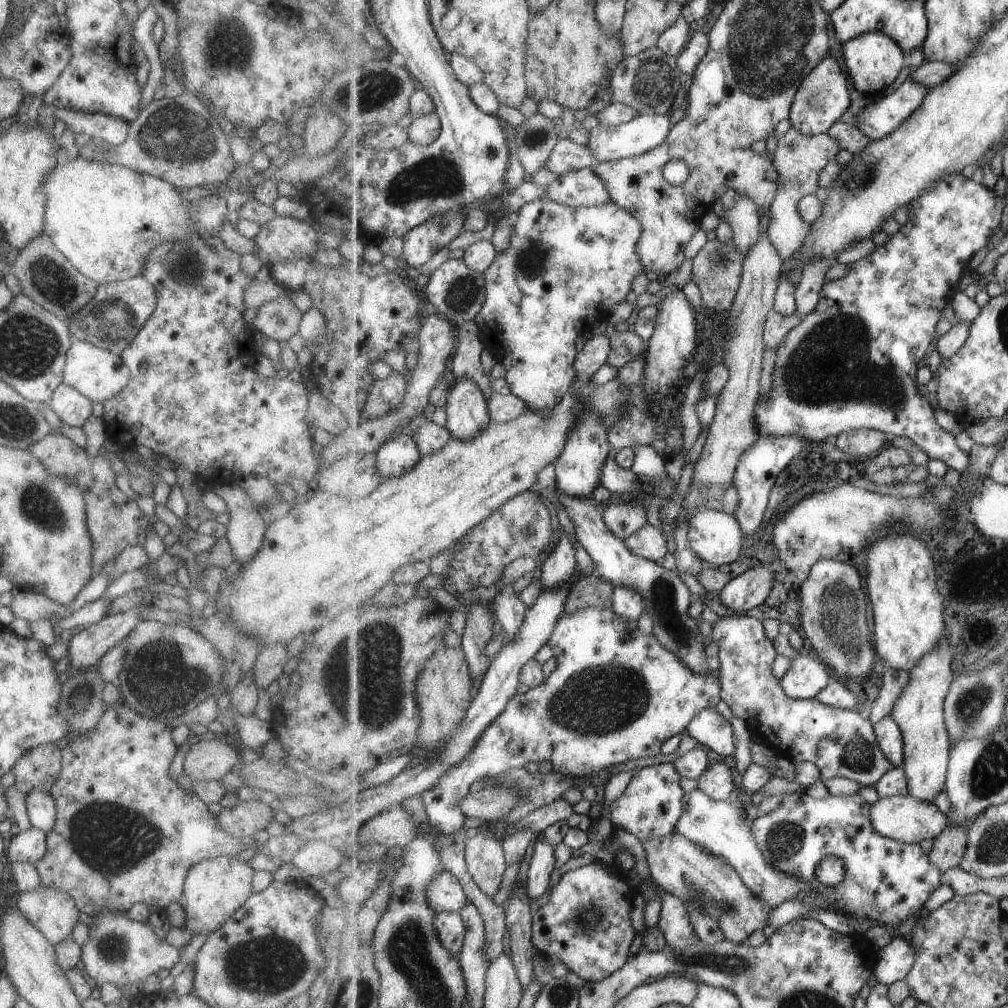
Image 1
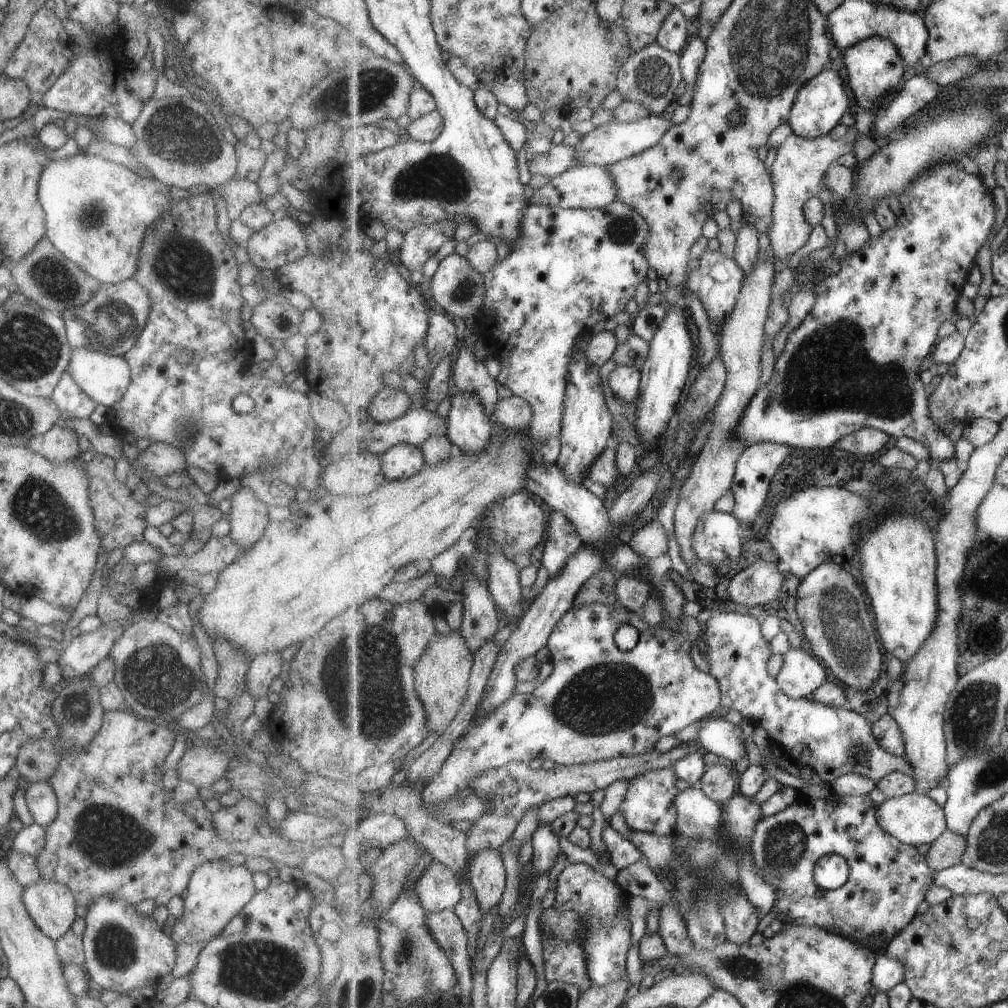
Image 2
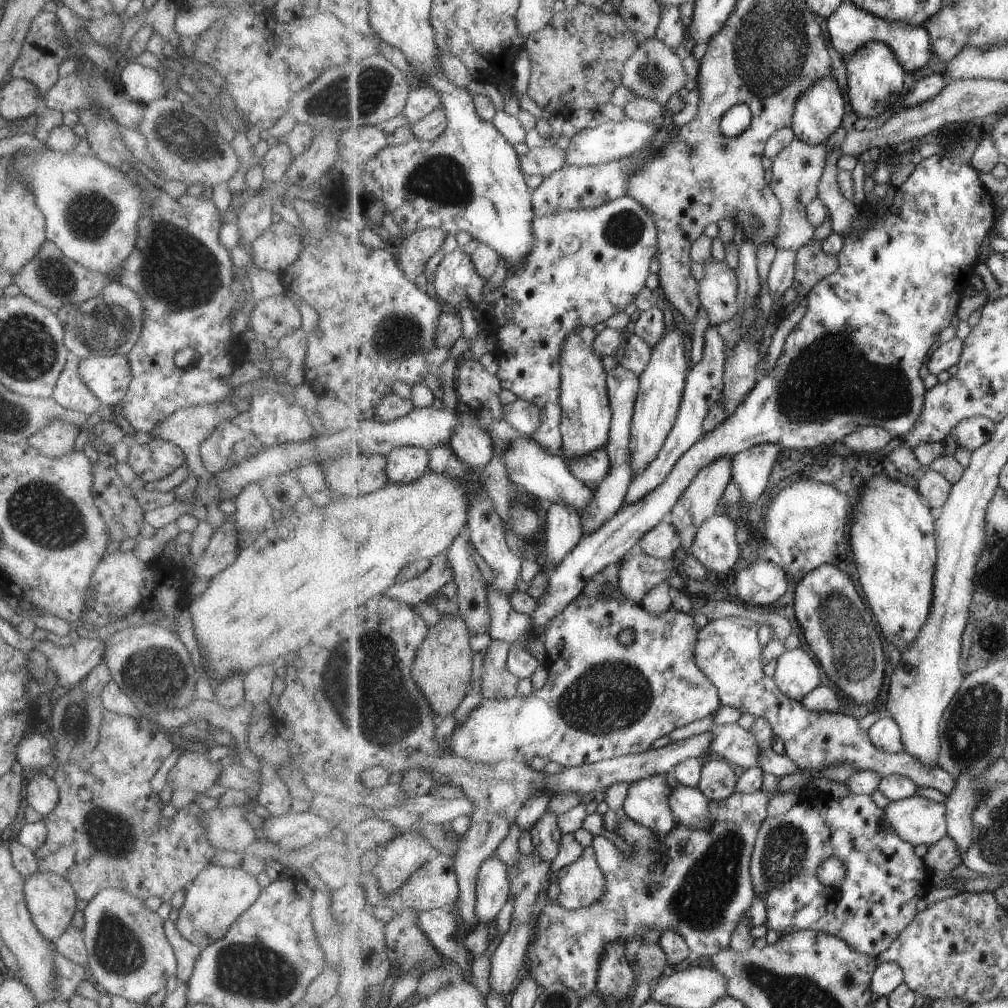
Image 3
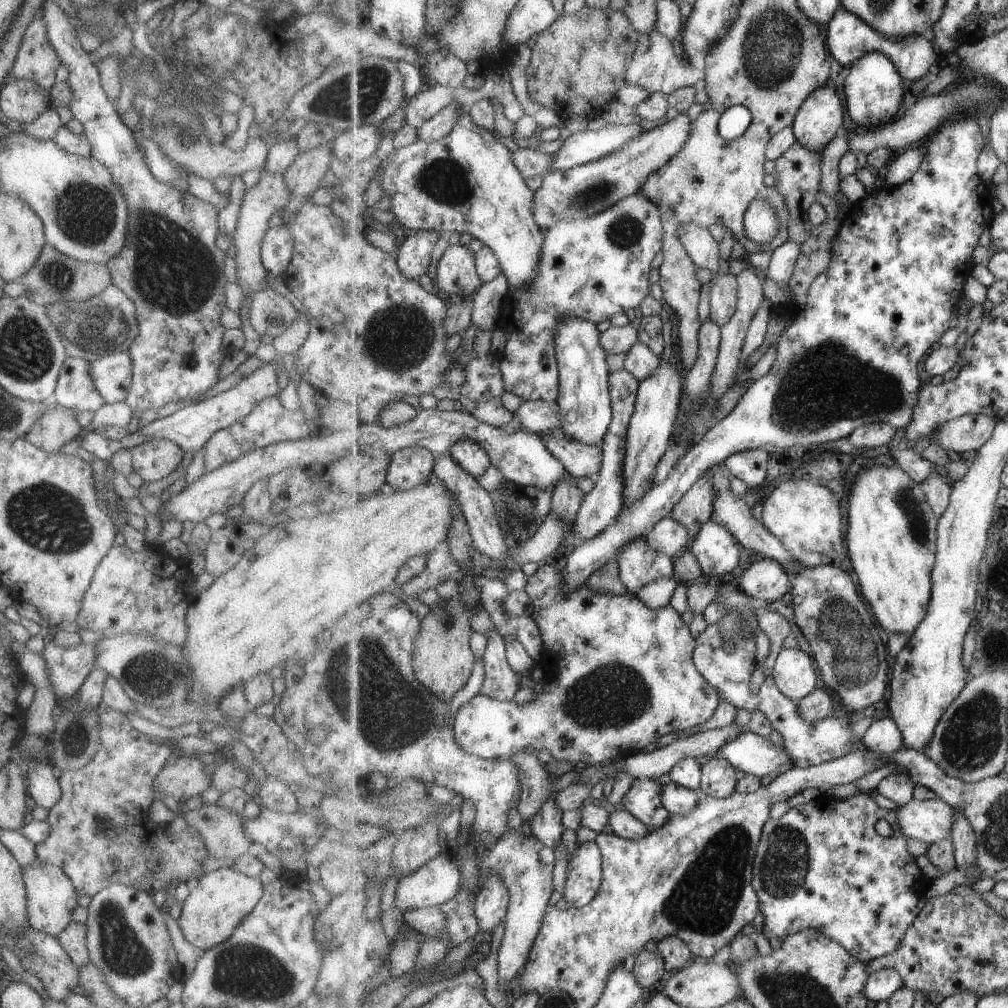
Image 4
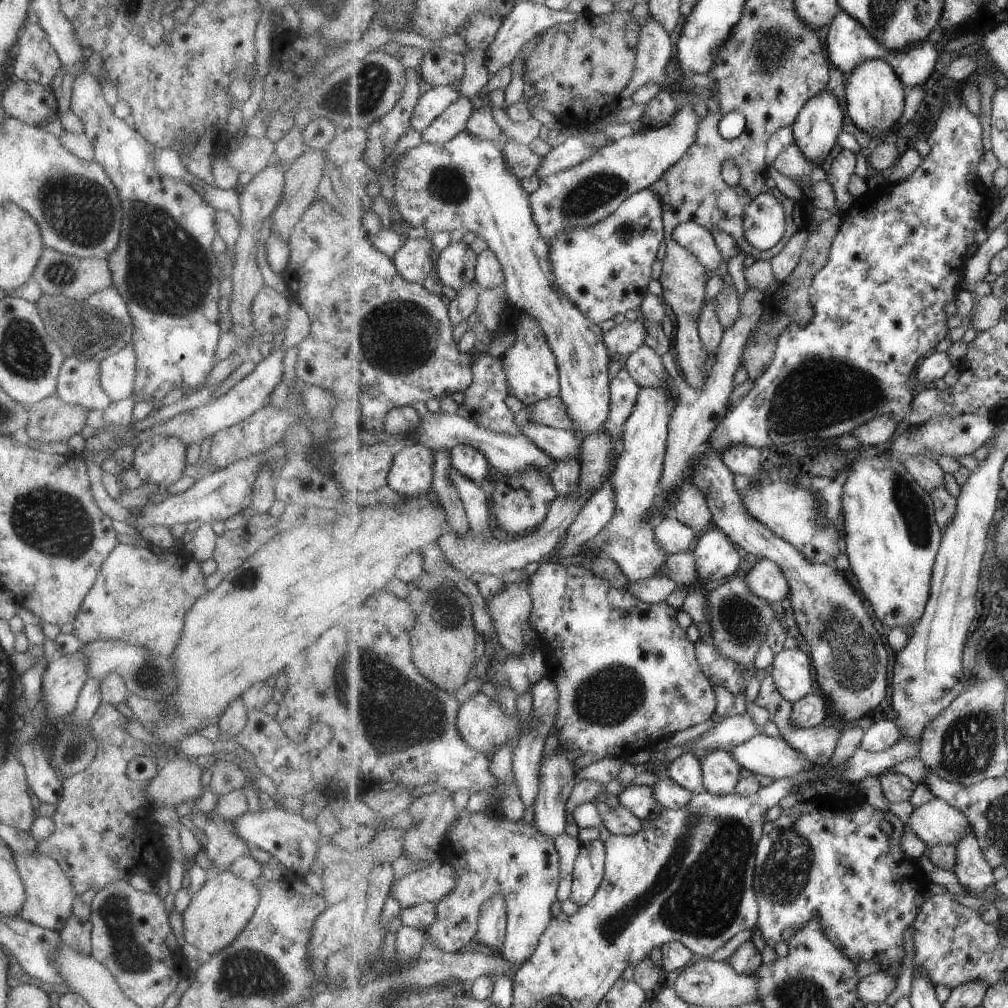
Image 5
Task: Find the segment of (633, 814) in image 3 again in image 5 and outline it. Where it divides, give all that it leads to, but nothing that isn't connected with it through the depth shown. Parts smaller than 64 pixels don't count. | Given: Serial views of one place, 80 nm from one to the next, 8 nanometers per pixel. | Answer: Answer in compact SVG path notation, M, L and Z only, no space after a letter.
M631 785L621 792L617 798L619 804L631 809L631 812L643 821L657 818L665 809L662 804L657 802L653 786Z

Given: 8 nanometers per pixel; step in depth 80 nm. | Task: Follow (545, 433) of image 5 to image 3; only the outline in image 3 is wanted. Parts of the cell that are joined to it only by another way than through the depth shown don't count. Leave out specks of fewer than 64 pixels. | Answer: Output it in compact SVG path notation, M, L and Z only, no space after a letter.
M602 446L579 458L571 457L565 460L569 470L583 482L601 482L609 474L611 461L607 454L607 447Z

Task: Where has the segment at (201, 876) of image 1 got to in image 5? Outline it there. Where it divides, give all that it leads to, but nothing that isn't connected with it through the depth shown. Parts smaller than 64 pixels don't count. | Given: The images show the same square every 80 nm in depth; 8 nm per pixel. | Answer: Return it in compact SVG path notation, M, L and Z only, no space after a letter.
M227 870L209 874L200 890L191 897L181 914L184 939L193 947L212 955L237 938L255 912L260 894L253 882L237 879Z

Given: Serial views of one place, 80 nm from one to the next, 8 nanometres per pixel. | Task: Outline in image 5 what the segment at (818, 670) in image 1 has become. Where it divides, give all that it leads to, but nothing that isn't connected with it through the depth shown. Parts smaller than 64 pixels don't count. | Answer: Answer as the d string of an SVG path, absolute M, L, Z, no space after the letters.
M798 647L783 649L774 656L771 676L786 699L797 702L813 692L813 659Z

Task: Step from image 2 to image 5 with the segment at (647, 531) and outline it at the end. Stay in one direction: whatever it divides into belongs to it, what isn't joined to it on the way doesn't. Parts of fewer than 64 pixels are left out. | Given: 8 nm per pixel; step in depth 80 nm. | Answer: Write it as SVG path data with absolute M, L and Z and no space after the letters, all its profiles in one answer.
M665 517L655 524L657 542L669 555L692 550L694 541L701 534L695 533L689 525L673 517Z

